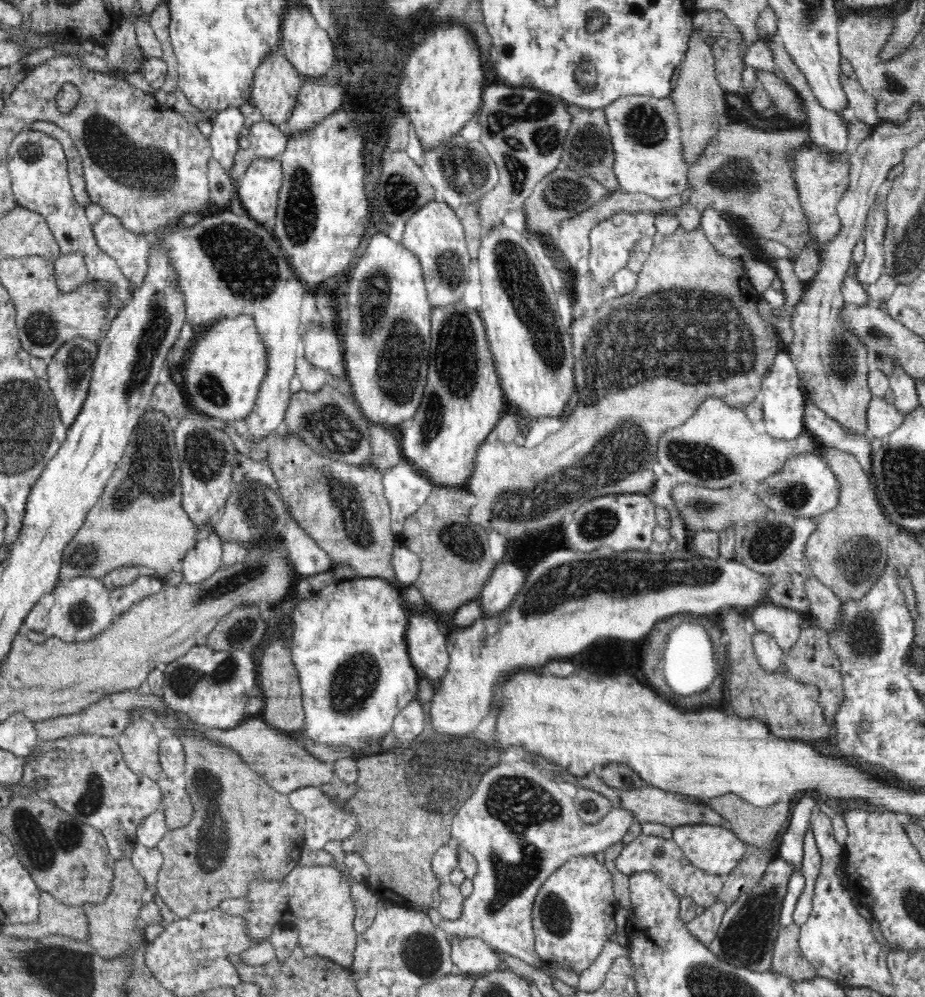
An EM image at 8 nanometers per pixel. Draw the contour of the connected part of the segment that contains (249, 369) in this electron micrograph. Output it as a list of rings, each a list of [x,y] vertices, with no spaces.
[[[252,315],[226,316],[224,319],[217,319],[205,325],[204,332],[194,340],[194,346],[188,350],[186,362],[181,369],[182,375],[178,379],[186,397],[186,404],[204,416],[220,418],[223,423],[234,424],[248,417],[255,408],[258,388],[266,374],[266,366],[268,366],[268,349],[256,329],[254,317]]]

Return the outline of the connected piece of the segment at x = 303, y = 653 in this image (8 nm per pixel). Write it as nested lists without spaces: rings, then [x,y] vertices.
[[[356,576],[352,580],[335,580],[332,584],[324,586],[322,590],[314,591],[315,596],[306,601],[302,601],[291,614],[292,636],[290,636],[289,651],[291,652],[292,662],[295,664],[298,681],[300,681],[302,704],[305,714],[305,732],[308,738],[314,742],[330,747],[348,747],[352,749],[352,754],[360,758],[360,754],[367,755],[366,749],[375,747],[381,743],[381,738],[391,733],[394,718],[416,698],[418,690],[419,674],[412,664],[408,655],[408,645],[406,645],[406,626],[408,626],[408,616],[404,610],[403,599],[395,585],[390,584],[383,578],[362,578]]]

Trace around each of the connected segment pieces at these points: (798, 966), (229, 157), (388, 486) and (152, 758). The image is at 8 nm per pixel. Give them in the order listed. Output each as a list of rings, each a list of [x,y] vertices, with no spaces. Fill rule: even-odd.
[[[795,923],[780,927],[774,946],[771,970],[795,981],[807,981],[817,976],[817,970],[801,954],[800,927]]]
[[[238,107],[221,110],[211,121],[211,134],[209,136],[212,157],[215,158],[230,175],[234,156],[238,152],[239,138],[245,133],[245,116]]]
[[[406,459],[384,472],[382,484],[391,514],[391,530],[399,538],[404,522],[428,500],[435,485]]]
[[[138,717],[116,739],[128,768],[156,781],[163,770],[159,759],[160,740],[154,727],[150,721]]]

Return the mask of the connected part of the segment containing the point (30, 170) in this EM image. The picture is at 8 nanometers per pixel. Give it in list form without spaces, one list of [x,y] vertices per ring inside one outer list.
[[[26,128],[18,132],[7,152],[11,187],[17,204],[41,214],[47,220],[59,246],[60,255],[79,252],[85,260],[90,278],[104,280],[132,293],[133,284],[120,270],[117,262],[103,253],[97,245],[90,222],[86,218],[85,207],[76,203],[70,181],[68,181],[68,161],[62,144],[57,138],[45,132]]]

